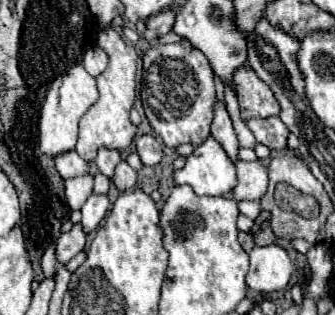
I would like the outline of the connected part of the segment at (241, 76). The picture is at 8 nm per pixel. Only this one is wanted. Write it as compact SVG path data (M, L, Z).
M251 66L237 68L233 82L243 122L249 122L251 118L271 118L281 114L281 106L273 90L257 76Z

